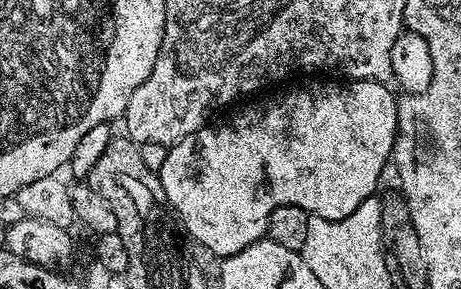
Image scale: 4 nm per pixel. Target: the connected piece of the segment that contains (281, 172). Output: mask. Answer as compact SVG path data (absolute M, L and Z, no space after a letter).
M333 81L337 82L309 82L306 86L293 86L290 90L283 91L282 94L273 94L270 98L265 98L262 102L247 107L242 114L235 115L233 122L227 123L226 126L206 124L191 136L174 142L169 147L167 160L163 160L163 168L159 171L159 177L163 184L163 192L173 208L173 213L177 215L184 233L190 234L188 237L192 241L211 248L211 252L215 252L218 259L224 260L230 258L232 254L239 253L243 248L262 241L266 237L268 217L271 216L273 209L281 205L297 205L308 211L314 218L343 220L343 216L351 216L351 212L355 212L355 208L359 208L363 200L372 198L378 193L377 181L380 180L385 166L387 170L393 157L393 145L397 135L397 98L388 90L390 87L383 82Z

